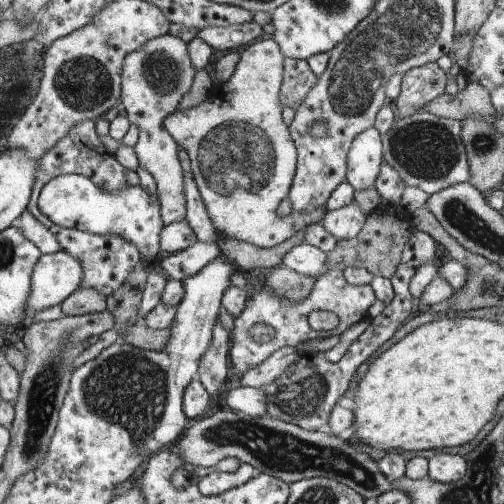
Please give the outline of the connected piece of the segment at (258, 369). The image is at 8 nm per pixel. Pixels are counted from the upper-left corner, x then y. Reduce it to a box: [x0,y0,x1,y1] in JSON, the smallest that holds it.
[240,347,302,389]

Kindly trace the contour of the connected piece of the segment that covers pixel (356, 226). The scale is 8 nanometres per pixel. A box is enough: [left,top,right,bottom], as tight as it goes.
[322,202,367,241]

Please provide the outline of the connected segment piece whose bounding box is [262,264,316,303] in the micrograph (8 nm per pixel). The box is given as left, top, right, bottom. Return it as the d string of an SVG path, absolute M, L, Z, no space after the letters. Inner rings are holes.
M281 264L275 267L270 276L266 276L262 286L275 291L280 298L288 298L292 303L300 303L308 298L315 289L314 277L298 274Z

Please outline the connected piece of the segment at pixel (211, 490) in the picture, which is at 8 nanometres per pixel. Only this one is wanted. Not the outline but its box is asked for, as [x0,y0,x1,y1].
[200,463,254,497]

